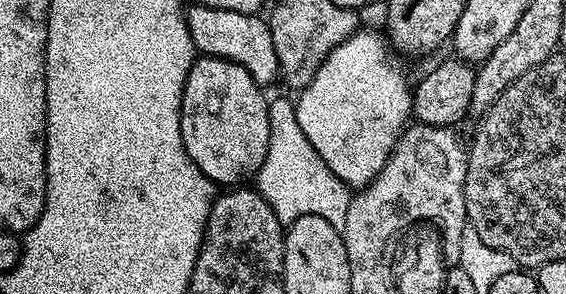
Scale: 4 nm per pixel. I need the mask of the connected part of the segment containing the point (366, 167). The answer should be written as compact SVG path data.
M358 29L348 41L332 50L311 84L295 98L303 136L323 156L323 164L350 188L369 186L383 172L413 113L411 82L409 86L409 78L386 35L377 30Z

